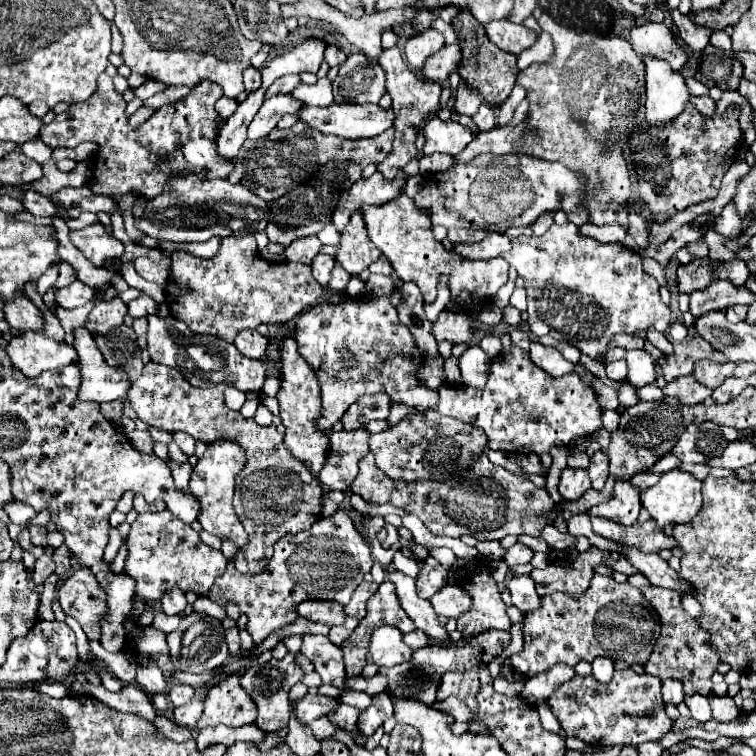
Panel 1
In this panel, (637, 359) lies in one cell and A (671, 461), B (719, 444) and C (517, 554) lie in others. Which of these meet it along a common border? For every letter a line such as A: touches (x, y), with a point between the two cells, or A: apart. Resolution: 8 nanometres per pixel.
A: apart
B: apart
C: apart

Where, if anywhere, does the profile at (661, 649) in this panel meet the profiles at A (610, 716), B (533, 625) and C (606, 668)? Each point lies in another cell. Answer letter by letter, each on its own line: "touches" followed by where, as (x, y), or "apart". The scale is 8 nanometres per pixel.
A: touches (653, 676)
B: touches (658, 620)
C: apart

